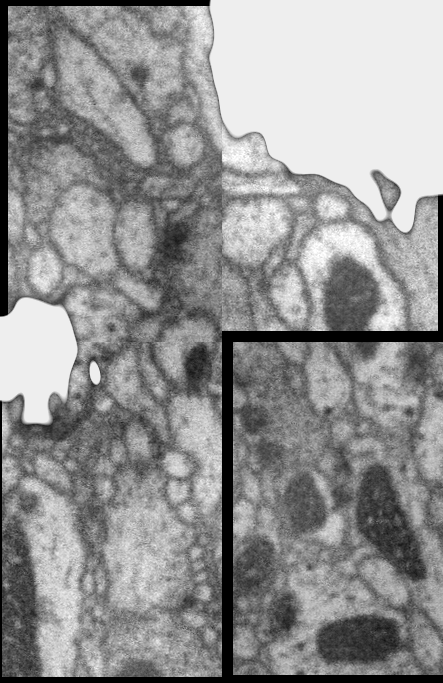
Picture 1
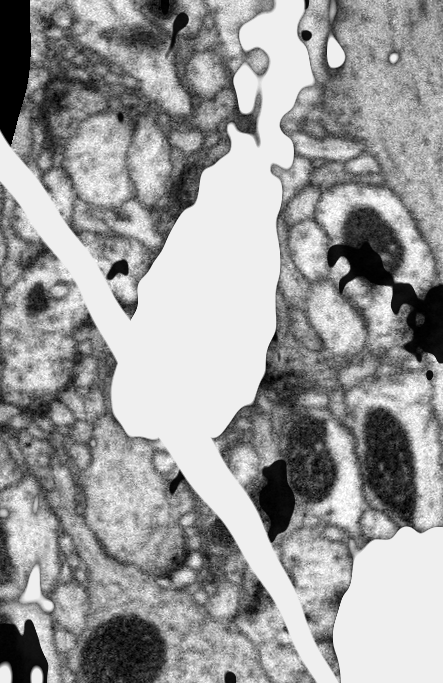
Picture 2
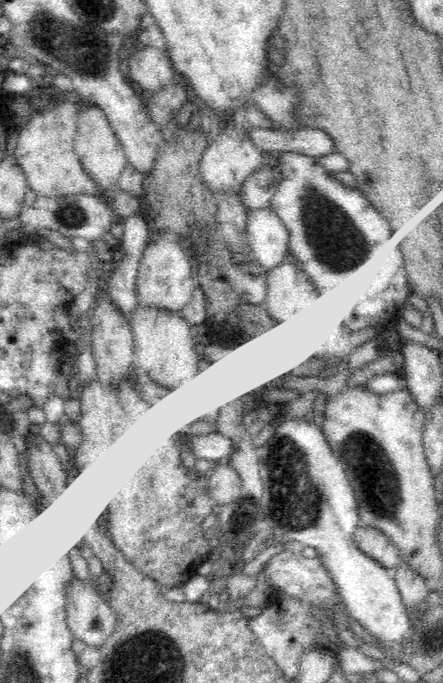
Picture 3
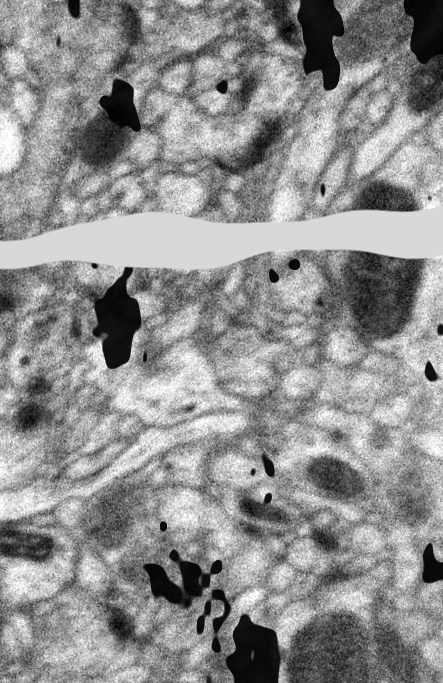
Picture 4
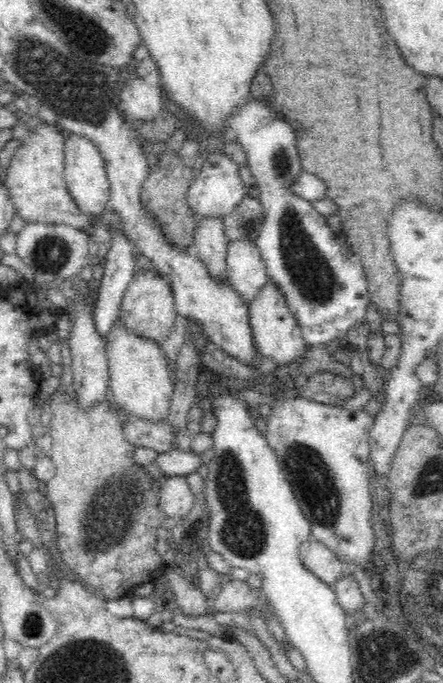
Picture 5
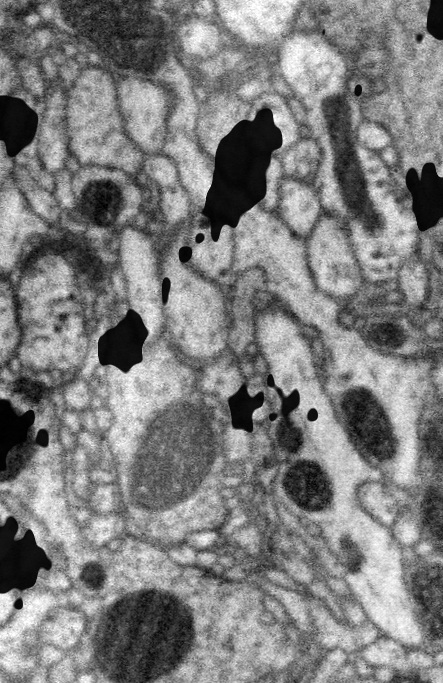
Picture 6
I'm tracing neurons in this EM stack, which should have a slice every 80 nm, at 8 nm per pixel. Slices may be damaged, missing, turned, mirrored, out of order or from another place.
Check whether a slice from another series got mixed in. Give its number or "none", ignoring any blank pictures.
4

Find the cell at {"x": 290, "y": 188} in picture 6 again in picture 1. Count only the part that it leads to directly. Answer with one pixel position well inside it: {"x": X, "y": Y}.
{"x": 286, "y": 291}

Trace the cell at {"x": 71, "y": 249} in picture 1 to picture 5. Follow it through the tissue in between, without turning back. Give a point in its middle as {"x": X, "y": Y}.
{"x": 35, "y": 178}

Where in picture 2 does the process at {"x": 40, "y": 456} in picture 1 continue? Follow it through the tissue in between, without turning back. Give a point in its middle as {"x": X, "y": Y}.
{"x": 160, "y": 679}

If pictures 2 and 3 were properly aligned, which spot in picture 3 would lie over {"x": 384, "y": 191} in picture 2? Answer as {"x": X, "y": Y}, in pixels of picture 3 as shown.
{"x": 346, "y": 191}

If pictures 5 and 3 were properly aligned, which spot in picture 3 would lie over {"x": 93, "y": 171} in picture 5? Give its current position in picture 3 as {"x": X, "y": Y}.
{"x": 105, "y": 131}

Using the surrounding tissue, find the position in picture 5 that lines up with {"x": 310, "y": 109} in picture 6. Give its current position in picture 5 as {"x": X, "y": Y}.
{"x": 255, "y": 160}

